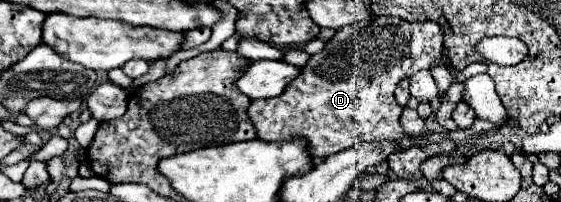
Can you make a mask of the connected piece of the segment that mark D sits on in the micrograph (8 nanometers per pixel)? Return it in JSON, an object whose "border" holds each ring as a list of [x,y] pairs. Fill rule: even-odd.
{"border":[[[371,18],[367,22],[357,22],[353,26],[347,26],[347,28],[341,28],[335,32],[335,36],[327,42],[327,48],[315,56],[311,56],[311,60],[307,62],[307,66],[301,70],[301,76],[297,80],[293,80],[293,84],[289,84],[289,88],[277,96],[277,98],[269,98],[269,100],[253,100],[251,106],[249,106],[249,116],[257,128],[257,138],[261,140],[267,140],[267,142],[281,142],[281,140],[293,140],[295,136],[303,136],[309,144],[309,152],[311,156],[331,156],[335,152],[341,152],[343,148],[349,148],[357,142],[363,142],[363,140],[403,140],[407,138],[403,126],[399,124],[399,116],[401,116],[401,106],[395,102],[395,88],[397,84],[403,80],[403,78],[409,78],[413,72],[419,72],[419,70],[425,70],[425,68],[433,68],[437,64],[445,64],[443,56],[441,56],[441,42],[443,42],[443,32],[439,28],[437,22],[431,22],[431,20],[425,20],[425,22],[405,22],[405,20],[399,20],[399,18]]]}

